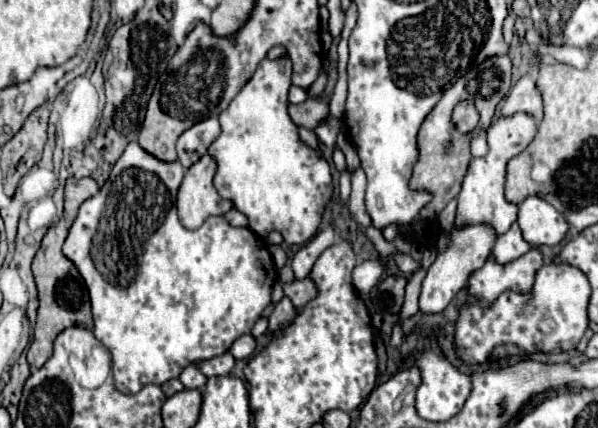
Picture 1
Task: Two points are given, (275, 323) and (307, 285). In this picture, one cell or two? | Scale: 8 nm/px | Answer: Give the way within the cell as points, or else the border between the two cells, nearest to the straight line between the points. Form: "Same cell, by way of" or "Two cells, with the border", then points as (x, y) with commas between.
Two cells, with the border (285, 295), (288, 296), (288, 298), (292, 301), (292, 304), (294, 305), (296, 312)

